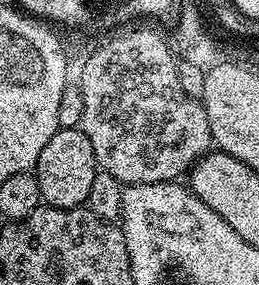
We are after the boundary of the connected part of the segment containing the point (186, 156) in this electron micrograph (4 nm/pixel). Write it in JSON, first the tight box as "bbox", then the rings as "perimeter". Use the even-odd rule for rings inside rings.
{"bbox":[77,27,213,187],"perimeter":[[[151,27],[130,29],[122,40],[114,40],[114,44],[107,45],[78,70],[77,84],[85,95],[81,126],[83,134],[89,143],[93,143],[96,166],[113,175],[123,187],[152,185],[162,181],[178,182],[186,178],[192,167],[213,149],[211,128],[203,110],[203,102],[185,95],[185,90],[177,80],[179,66],[176,54],[168,38],[166,41],[154,31]]]}

